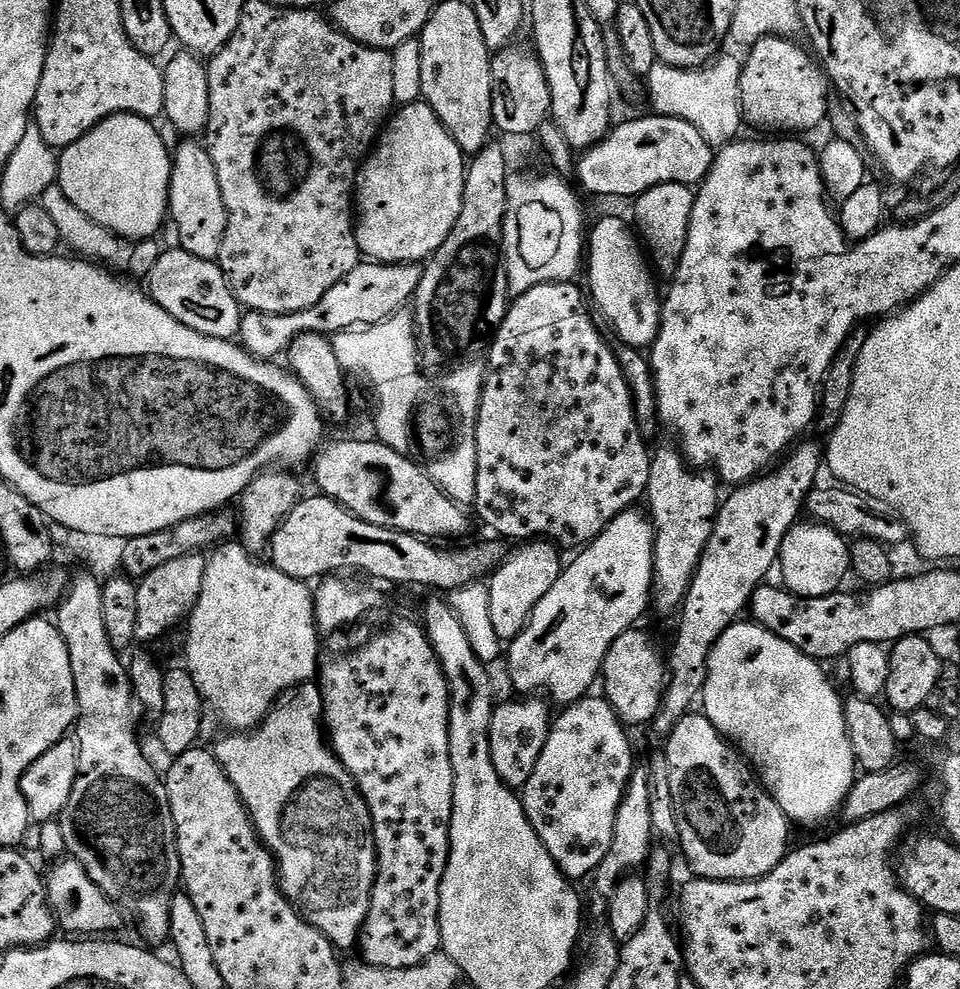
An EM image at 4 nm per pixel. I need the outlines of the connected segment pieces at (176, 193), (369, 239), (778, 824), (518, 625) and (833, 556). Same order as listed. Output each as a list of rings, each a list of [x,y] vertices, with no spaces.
[[[184,142],[180,149],[175,149],[172,156],[172,177],[168,183],[168,211],[170,220],[176,223],[176,236],[180,239],[179,247],[194,258],[216,262],[220,259],[222,238],[226,232],[226,212],[222,202],[222,194],[218,186],[218,178],[207,147],[200,142]]]
[[[423,102],[405,104],[399,111],[385,123],[374,147],[369,151],[363,163],[361,163],[360,171],[356,173],[354,185],[354,227],[356,229],[356,244],[360,248],[361,257],[378,264],[394,264],[397,266],[427,261],[440,249],[442,242],[446,242],[446,238],[450,234],[450,230],[454,226],[454,222],[462,208],[464,173],[466,171],[465,153],[460,151],[460,148],[454,142],[454,138],[442,126],[442,122],[434,114],[434,110],[429,104]]]
[[[685,714],[666,736],[666,740],[668,740],[666,755],[668,758],[668,773],[670,774],[670,794],[674,794],[674,814],[676,815],[676,825],[678,826],[678,845],[680,844],[681,850],[684,851],[681,852],[683,859],[688,861],[689,869],[697,877],[705,880],[761,880],[764,876],[769,876],[784,861],[784,857],[789,851],[788,827],[790,827],[790,821],[785,816],[784,811],[764,791],[763,784],[754,775],[753,769],[742,759],[741,753],[729,741],[725,740],[718,729],[702,714],[692,715]]]
[[[533,538],[507,553],[500,567],[491,573],[487,585],[490,592],[490,621],[494,631],[503,642],[512,639],[528,625],[534,606],[550,594],[550,586],[558,582],[562,571],[561,549],[547,538]]]
[[[815,522],[797,523],[795,526],[789,528],[788,533],[784,536],[784,541],[780,544],[780,555],[778,557],[778,572],[780,568],[780,576],[783,587],[787,591],[794,593],[795,596],[802,598],[822,598],[829,596],[831,592],[841,591],[844,579],[849,579],[850,569],[852,566],[852,554],[850,551],[850,544],[845,537],[841,536],[839,532],[828,528],[824,524]]]

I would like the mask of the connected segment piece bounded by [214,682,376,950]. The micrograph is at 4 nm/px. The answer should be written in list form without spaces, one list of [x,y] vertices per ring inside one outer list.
[[[315,683],[297,684],[295,688],[288,689],[273,704],[268,715],[255,730],[240,730],[235,734],[224,734],[214,747],[216,761],[220,768],[228,776],[228,780],[234,786],[234,790],[244,803],[248,812],[248,819],[251,820],[256,835],[262,841],[263,847],[274,857],[278,865],[278,887],[284,894],[284,899],[298,909],[299,915],[311,927],[317,928],[324,937],[337,949],[357,947],[358,937],[361,935],[364,923],[368,917],[370,904],[372,902],[372,887],[376,882],[376,839],[372,833],[372,815],[366,806],[364,796],[356,787],[356,779],[349,774],[346,766],[342,764],[335,752],[332,751],[329,741],[326,739],[325,729],[322,727],[324,719],[324,699],[320,689]]]

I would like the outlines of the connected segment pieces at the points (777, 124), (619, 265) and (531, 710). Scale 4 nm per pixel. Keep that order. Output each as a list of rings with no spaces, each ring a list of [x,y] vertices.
[[[773,35],[761,38],[754,46],[740,76],[740,114],[745,125],[773,128],[776,134],[804,134],[800,132],[825,123],[830,112],[830,88],[809,49],[800,47],[804,46],[797,41]]]
[[[604,216],[593,228],[591,225],[586,236],[586,272],[588,268],[595,307],[611,316],[618,338],[632,348],[644,350],[655,340],[660,329],[662,296],[656,293],[652,272],[644,261],[645,249],[630,224],[629,228],[626,221],[616,216]]]
[[[524,698],[521,704],[497,703],[492,709],[490,722],[490,750],[494,770],[501,782],[513,790],[523,789],[524,783],[534,774],[534,766],[544,749],[550,731],[550,716],[547,708],[536,698]]]

